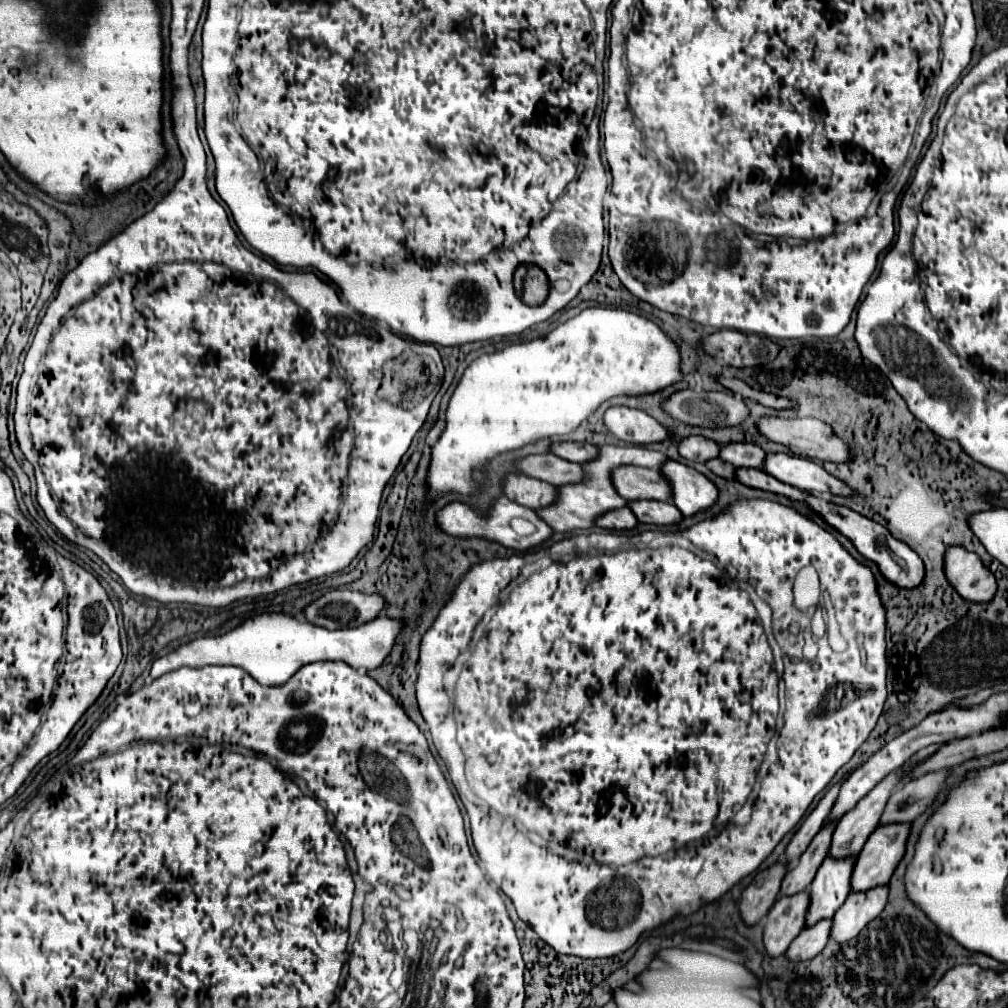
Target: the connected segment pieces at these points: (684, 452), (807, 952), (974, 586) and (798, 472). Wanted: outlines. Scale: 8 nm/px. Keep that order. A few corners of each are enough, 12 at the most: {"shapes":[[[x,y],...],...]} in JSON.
{"shapes":[[[689,435],[677,441],[677,451],[689,461],[705,463],[717,457],[719,443]],[[831,919],[801,931],[785,957],[813,959],[827,945]],[[947,549],[947,579],[967,601],[987,601],[995,577],[975,553]],[[767,453],[763,471],[815,495],[849,495],[843,481],[799,455]]]}

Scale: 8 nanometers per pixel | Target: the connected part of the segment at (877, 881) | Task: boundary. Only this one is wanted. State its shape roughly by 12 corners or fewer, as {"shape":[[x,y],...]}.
{"shape":[[907,823],[877,827],[855,859],[851,891],[881,887],[905,853]]}

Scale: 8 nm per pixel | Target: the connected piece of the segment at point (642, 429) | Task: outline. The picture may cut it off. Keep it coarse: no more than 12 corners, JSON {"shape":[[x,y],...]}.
{"shape":[[621,405],[605,429],[633,445],[663,441],[669,431],[647,413]]}

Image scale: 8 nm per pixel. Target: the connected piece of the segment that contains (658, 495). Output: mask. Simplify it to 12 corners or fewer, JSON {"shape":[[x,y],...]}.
{"shape":[[623,465],[611,471],[619,497],[669,501],[657,469]]}

